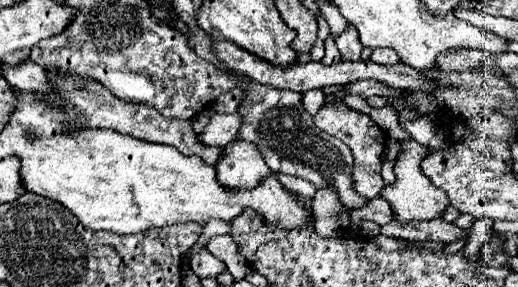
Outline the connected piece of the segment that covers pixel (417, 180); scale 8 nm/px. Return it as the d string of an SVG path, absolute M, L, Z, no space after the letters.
M406 140L406 142L400 142L400 156L396 160L396 166L394 166L394 174L396 174L396 180L394 184L386 186L380 196L390 204L392 212L394 212L394 218L402 224L406 222L422 222L422 220L434 220L434 218L442 218L442 214L446 212L446 208L450 206L448 204L448 196L442 192L442 188L436 188L428 176L422 172L420 168L420 162L424 160L424 156L428 156L428 148L418 144L416 140Z

